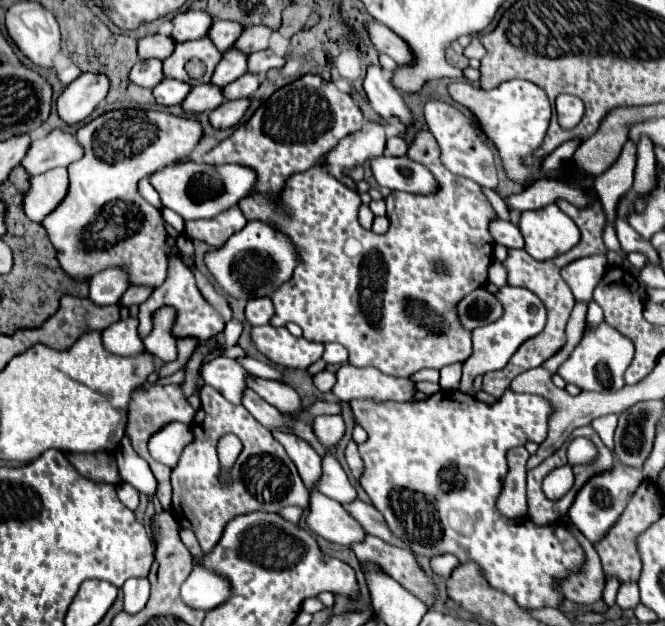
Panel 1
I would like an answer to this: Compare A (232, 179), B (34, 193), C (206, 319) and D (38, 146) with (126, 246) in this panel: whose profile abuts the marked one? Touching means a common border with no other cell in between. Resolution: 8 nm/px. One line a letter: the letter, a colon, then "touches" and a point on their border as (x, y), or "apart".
A: touches (167, 165)
B: touches (63, 198)
C: touches (167, 269)
D: touches (81, 147)

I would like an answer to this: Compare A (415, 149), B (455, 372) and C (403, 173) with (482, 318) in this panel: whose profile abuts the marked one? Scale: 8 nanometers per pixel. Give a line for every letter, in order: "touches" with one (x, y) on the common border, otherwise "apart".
A: touches (458, 313)
B: apart
C: apart

